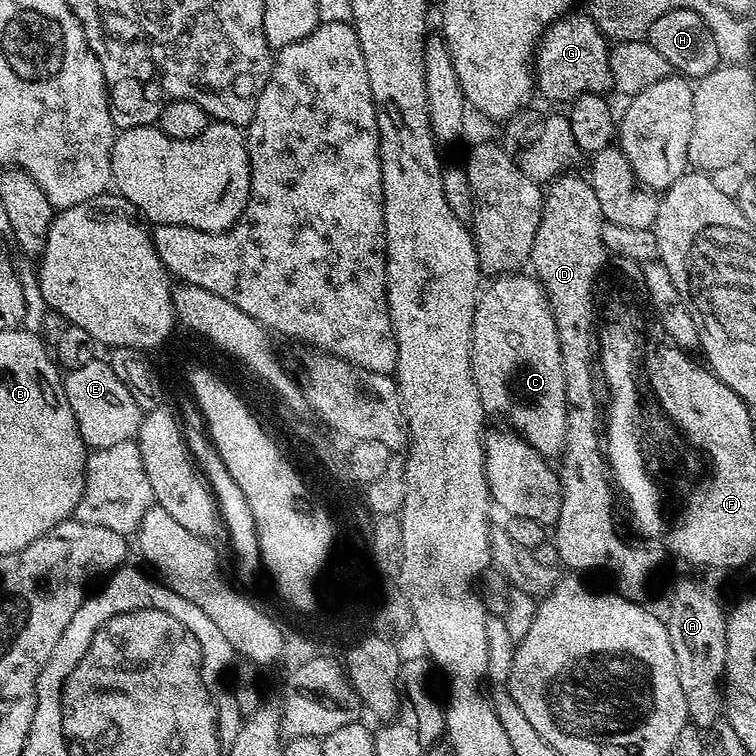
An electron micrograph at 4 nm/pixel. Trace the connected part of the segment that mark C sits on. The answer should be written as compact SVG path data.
M509 274L493 279L489 284L492 285L479 293L472 323L472 377L478 386L480 405L489 417L501 416L508 423L505 425L521 436L533 451L545 458L559 457L564 450L564 432L568 428L568 399L564 393L556 327L544 293L528 274Z

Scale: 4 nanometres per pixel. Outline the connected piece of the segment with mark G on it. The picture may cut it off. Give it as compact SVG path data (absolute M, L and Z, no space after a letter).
M572 15L561 16L546 29L534 56L534 84L548 100L571 102L580 96L607 93L610 88L610 48L604 33L596 27L591 15Z

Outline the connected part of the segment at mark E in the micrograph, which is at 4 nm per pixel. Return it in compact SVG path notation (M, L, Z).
M97 358L86 362L86 366L78 366L78 370L68 372L63 377L63 382L80 437L89 449L118 446L120 442L132 440L139 433L142 413L138 402L134 402L134 394L130 394L126 382L114 374L107 359Z

